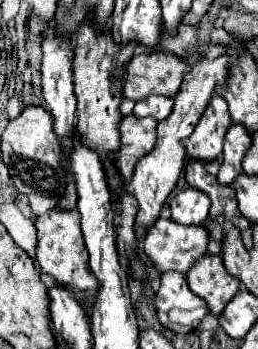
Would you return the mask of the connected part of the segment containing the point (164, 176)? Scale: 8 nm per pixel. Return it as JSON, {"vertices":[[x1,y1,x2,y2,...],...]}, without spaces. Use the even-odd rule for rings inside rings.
{"vertices":[[220,56,216,60,204,58,198,64,194,64,192,70,184,76,184,82,174,98,172,114,166,120,158,122,158,138,156,138,152,152,148,152,144,158,140,158,136,162,130,182,124,182,124,190,138,200,138,214,136,214,134,226,150,228,158,220,160,210,166,204,166,198,170,196,170,192,174,190,178,176,186,164,186,150,180,140,184,140,192,134,196,122,200,120,200,116,214,92,214,86,224,84,226,76,228,76,228,60,224,56]]}

